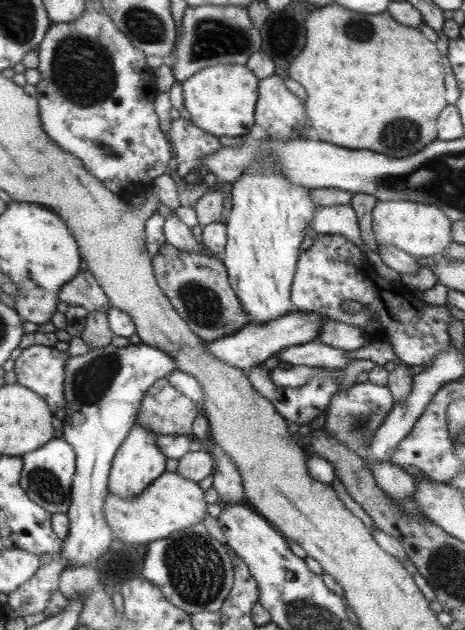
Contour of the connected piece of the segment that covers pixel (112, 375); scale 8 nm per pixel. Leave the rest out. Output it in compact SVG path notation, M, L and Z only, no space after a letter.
M142 343L129 344L125 347L116 347L110 344L101 349L90 350L82 356L68 357L63 376L66 415L62 423L62 439L75 452L75 472L71 482L71 501L65 512L69 522L68 536L64 538L61 550L57 554L58 557L65 558L65 567L92 565L94 559L100 558L108 551L108 546L114 537L104 520L103 500L107 493L107 479L114 453L120 448L122 440L128 436L128 432L135 425L140 402L144 399L148 387L152 386L156 379L165 377L174 369L177 368L175 368L173 360L164 354L164 351Z

